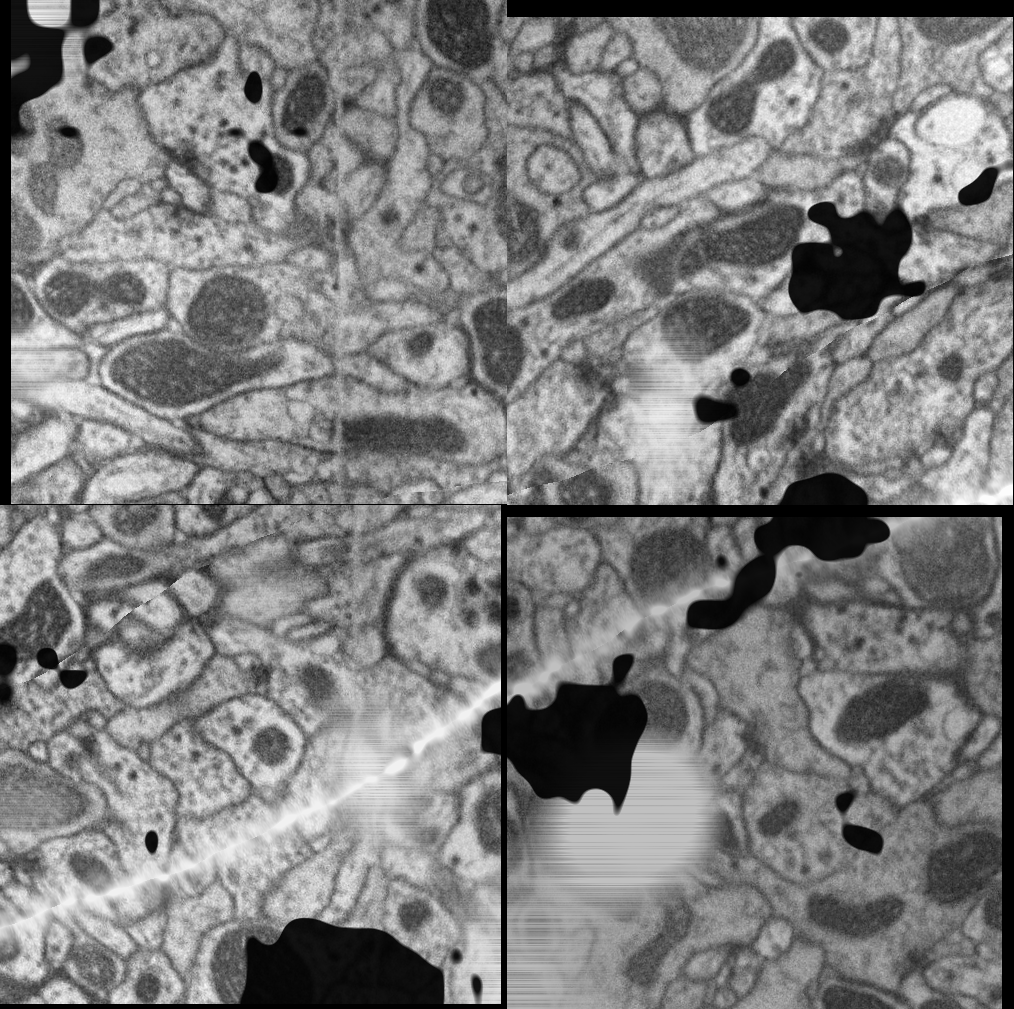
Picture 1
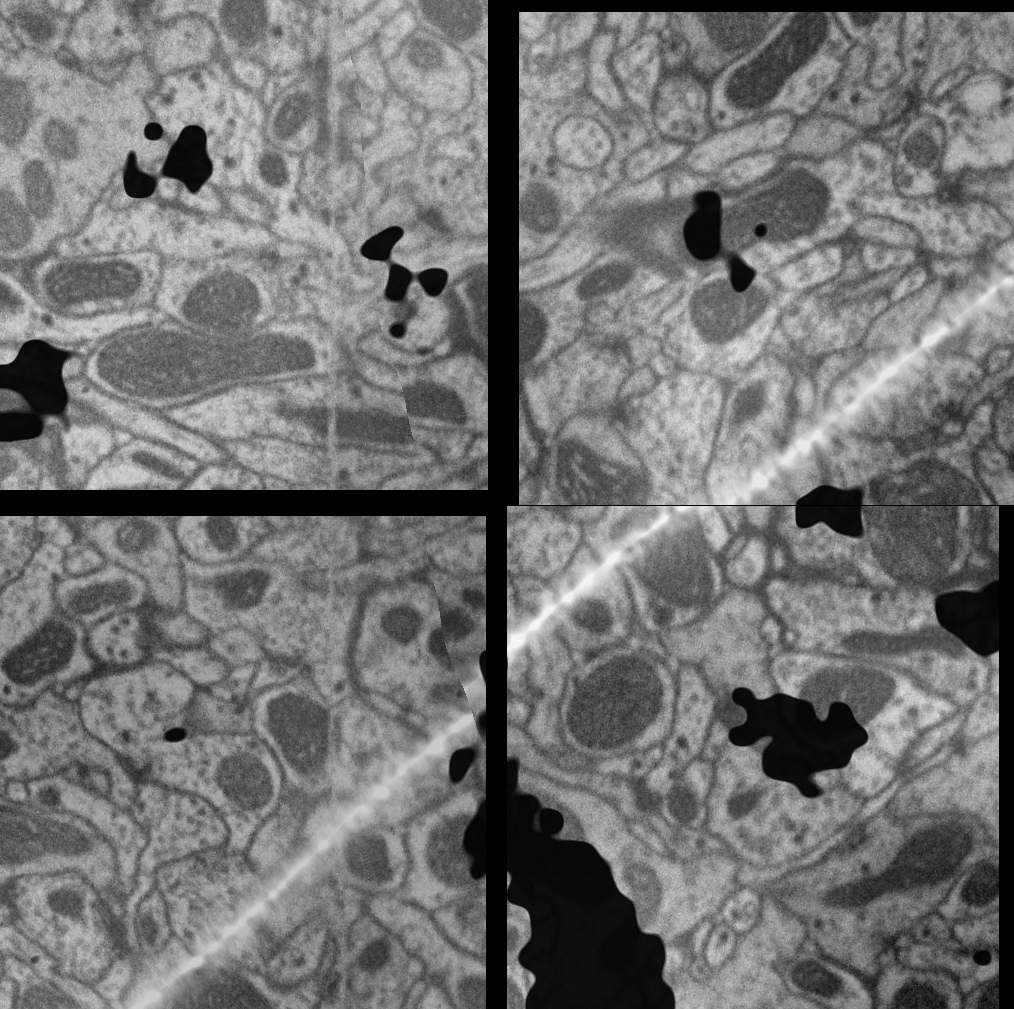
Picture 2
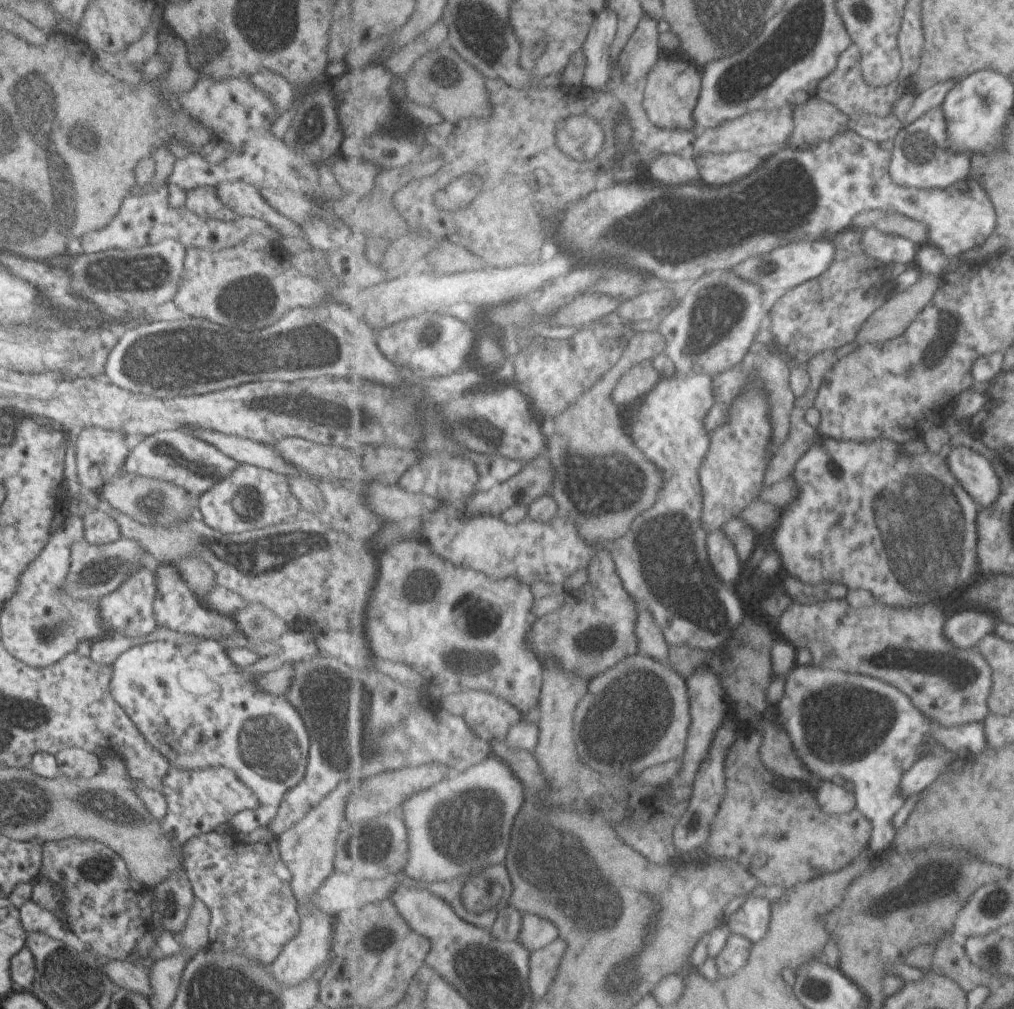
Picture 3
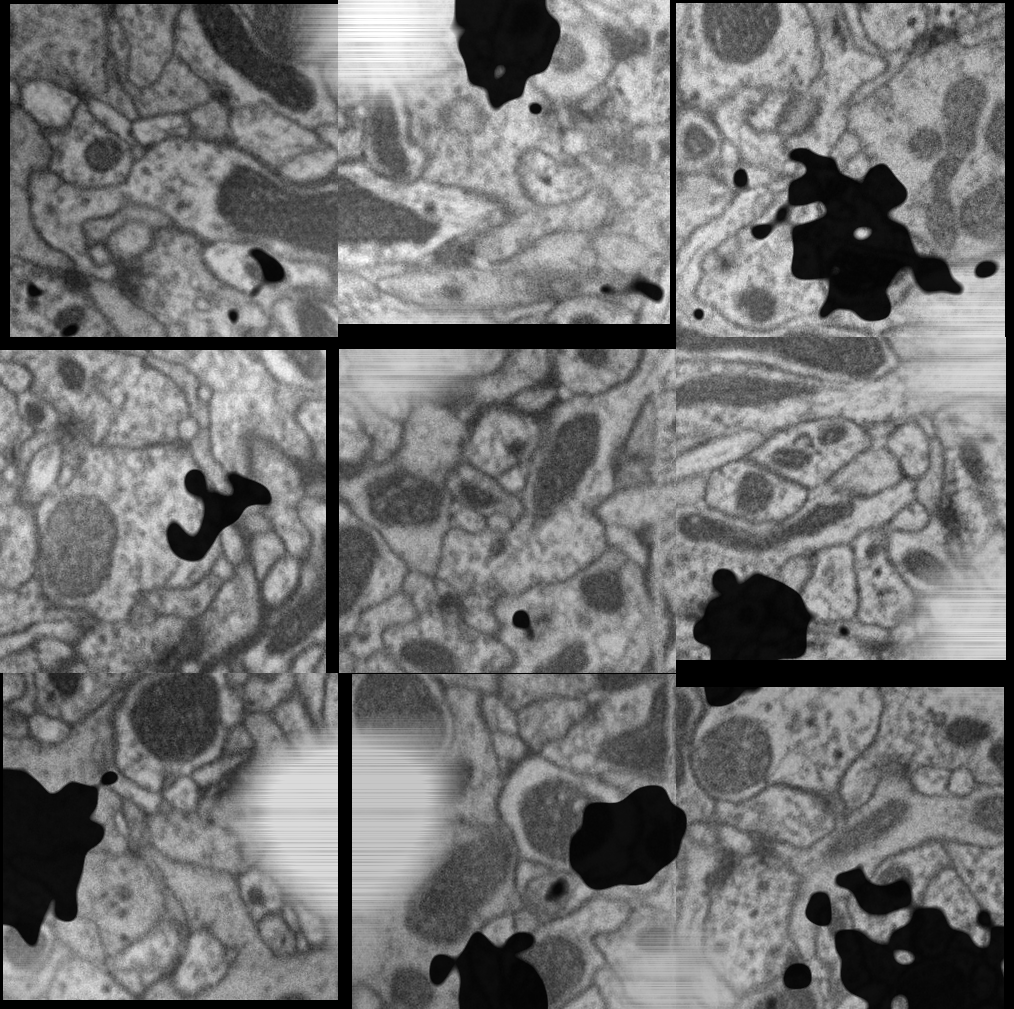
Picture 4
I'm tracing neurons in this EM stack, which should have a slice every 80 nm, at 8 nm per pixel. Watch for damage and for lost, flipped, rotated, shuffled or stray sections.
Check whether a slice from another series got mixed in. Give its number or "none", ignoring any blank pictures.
none

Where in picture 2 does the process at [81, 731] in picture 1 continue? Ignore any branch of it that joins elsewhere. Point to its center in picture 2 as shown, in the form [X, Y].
[56, 793]

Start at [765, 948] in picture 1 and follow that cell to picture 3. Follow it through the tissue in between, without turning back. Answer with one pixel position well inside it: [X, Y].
[753, 919]

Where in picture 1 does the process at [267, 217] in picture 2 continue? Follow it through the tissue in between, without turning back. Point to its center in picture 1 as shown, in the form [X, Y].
[233, 209]

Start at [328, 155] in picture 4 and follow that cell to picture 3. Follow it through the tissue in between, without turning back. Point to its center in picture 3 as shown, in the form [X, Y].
[718, 169]

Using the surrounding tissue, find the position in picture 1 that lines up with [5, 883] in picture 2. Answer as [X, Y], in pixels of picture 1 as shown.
[29, 845]

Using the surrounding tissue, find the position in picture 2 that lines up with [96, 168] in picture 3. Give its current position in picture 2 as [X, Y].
[73, 172]

